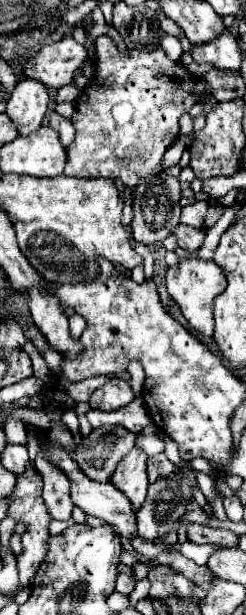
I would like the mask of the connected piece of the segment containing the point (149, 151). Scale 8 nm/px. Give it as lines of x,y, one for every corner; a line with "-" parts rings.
98,36
94,40
96,46
96,74
84,88
82,96
76,102
76,112
72,116
72,124
76,128
76,138
70,144
68,160
64,174
76,178
120,178
126,186
134,188
138,178
146,174
156,174
160,170
162,158
166,150
174,144
180,134
178,118
190,110
202,96
208,94
202,82
194,80
182,62
172,62
166,58
162,50
154,52
138,52
132,50
128,56
116,50
116,44
110,36

